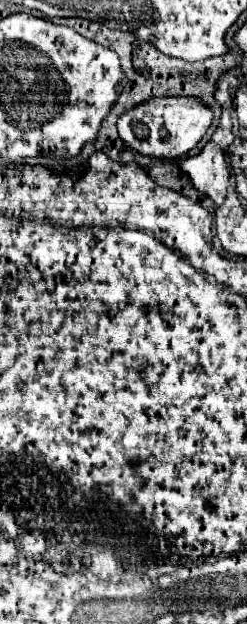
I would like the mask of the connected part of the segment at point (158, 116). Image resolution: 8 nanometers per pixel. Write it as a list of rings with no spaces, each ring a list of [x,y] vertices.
[[[164,97],[146,101],[118,119],[120,139],[144,157],[172,161],[172,147],[194,147],[212,123],[212,111],[200,97]]]

